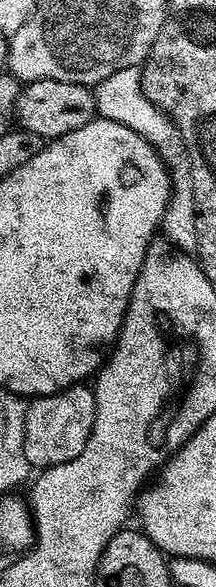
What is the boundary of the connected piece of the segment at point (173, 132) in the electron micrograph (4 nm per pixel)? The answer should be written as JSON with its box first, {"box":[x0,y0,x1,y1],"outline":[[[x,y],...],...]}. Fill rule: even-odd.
{"box":[93,67,199,256],"outline":[[[140,67],[121,68],[121,72],[113,72],[113,76],[105,76],[93,88],[95,109],[98,117],[113,120],[117,124],[125,124],[125,128],[133,128],[137,136],[149,140],[149,144],[161,156],[167,169],[171,171],[173,193],[165,210],[161,234],[176,251],[188,256],[199,249],[197,244],[197,228],[195,227],[195,175],[193,158],[189,147],[183,141],[177,124],[161,108],[157,108],[143,91],[143,71]]]}

